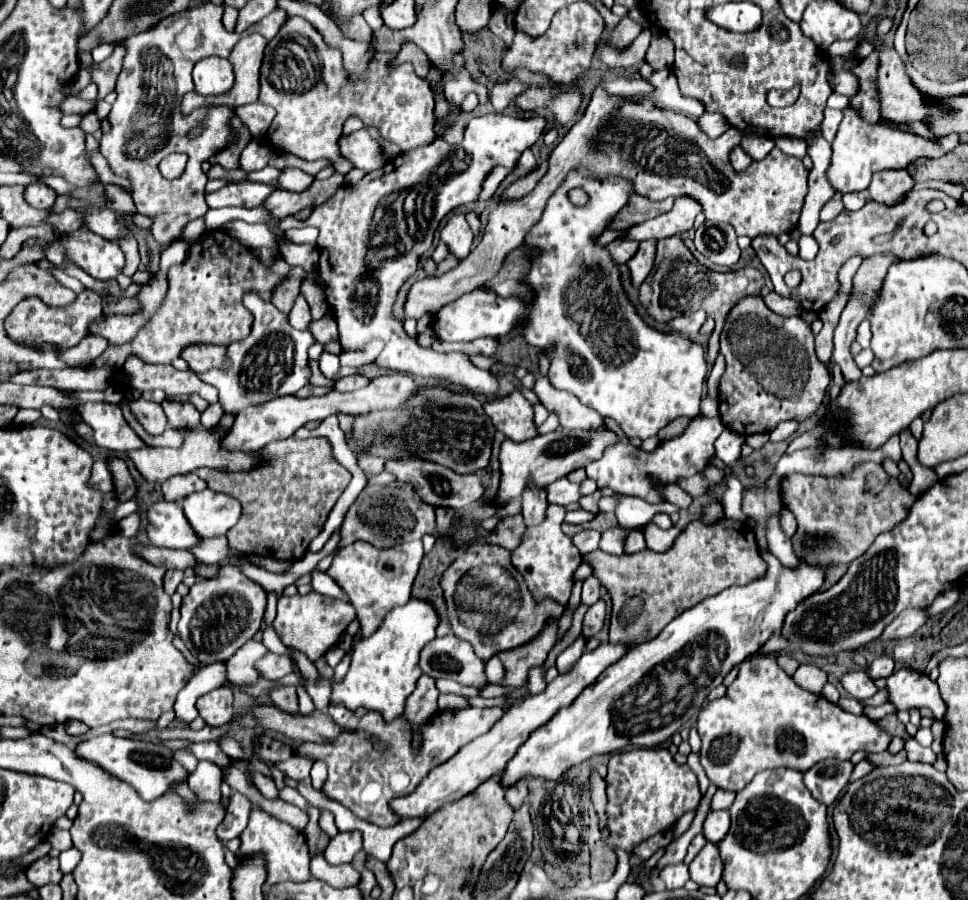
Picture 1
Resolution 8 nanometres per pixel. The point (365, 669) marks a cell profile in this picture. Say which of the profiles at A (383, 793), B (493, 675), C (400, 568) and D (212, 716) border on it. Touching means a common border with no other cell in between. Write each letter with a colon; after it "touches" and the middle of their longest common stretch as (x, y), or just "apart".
A: touches (383, 717)
B: apart
C: touches (383, 617)
D: apart

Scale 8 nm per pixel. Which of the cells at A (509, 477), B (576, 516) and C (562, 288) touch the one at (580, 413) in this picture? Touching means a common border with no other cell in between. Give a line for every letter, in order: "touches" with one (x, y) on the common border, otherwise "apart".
A: touches (579, 429)
B: apart
C: touches (575, 396)

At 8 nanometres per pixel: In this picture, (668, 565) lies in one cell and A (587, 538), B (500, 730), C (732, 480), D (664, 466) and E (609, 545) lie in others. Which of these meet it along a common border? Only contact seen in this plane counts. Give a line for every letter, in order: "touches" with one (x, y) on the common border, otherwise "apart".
A: touches (591, 552)
B: touches (620, 641)
C: touches (735, 520)
D: apart
E: touches (609, 553)

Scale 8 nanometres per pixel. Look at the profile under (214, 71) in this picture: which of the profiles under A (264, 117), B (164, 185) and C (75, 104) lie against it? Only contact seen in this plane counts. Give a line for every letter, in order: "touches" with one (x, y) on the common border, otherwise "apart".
A: apart
B: touches (198, 62)
C: apart

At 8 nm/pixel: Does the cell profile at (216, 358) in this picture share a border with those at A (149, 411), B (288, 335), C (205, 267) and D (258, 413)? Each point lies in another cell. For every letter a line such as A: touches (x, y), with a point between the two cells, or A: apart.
A: apart
B: touches (212, 368)
C: touches (200, 342)
D: apart

